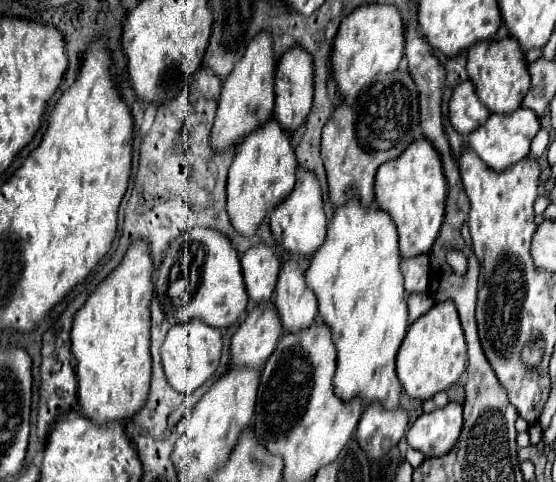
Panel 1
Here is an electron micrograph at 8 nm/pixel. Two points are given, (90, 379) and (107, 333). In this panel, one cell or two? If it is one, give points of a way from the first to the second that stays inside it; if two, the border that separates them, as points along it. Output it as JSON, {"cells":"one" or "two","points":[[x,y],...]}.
{"cells":"one","points":[[82,370]]}

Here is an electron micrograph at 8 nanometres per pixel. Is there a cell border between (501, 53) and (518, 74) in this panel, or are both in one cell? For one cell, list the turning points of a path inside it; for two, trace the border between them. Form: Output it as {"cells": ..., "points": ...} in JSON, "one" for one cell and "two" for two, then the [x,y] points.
{"cells":"one","points":[[507,49]]}

